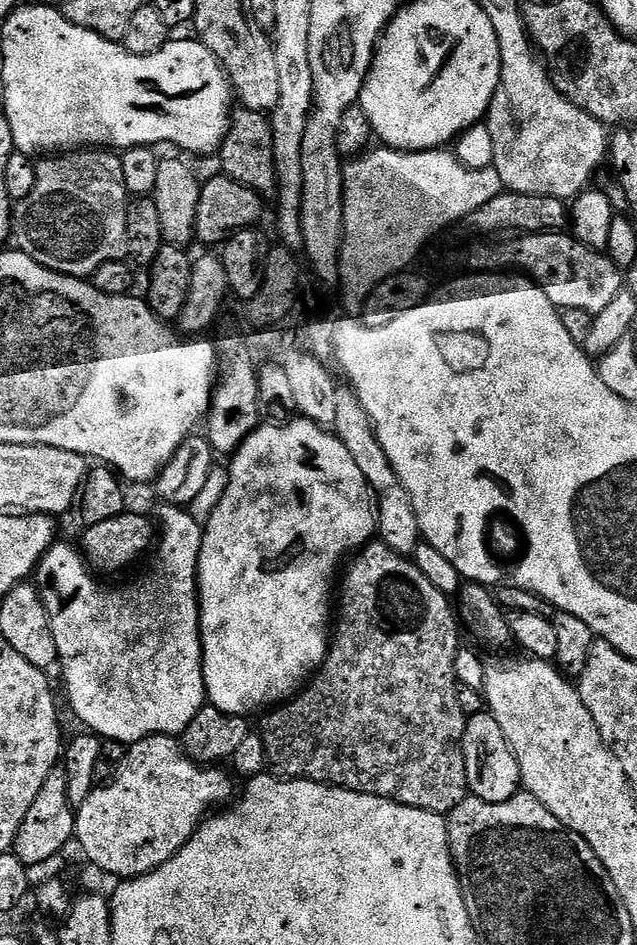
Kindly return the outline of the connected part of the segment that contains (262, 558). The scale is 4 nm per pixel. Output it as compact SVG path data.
M292 418L287 422L264 422L255 428L246 442L231 457L227 465L229 485L222 500L207 523L203 525L204 537L200 551L200 640L204 643L204 686L206 700L211 707L226 714L251 717L251 712L259 708L279 705L295 697L312 679L314 673L328 657L330 647L330 621L334 616L334 588L332 579L336 576L336 567L344 555L355 553L364 547L378 532L378 505L372 487L366 482L366 474L358 470L350 450L340 441L335 431L303 418Z

